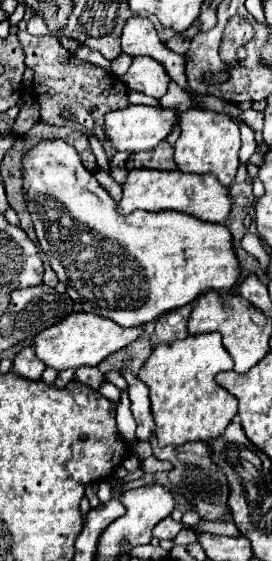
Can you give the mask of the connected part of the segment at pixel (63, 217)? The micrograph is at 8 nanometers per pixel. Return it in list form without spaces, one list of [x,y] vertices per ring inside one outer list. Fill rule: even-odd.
[[[49,139],[49,141],[39,141],[37,145],[33,145],[27,153],[23,153],[23,193],[25,193],[25,203],[27,209],[31,213],[35,231],[37,231],[37,239],[41,249],[47,255],[49,265],[53,267],[53,271],[57,273],[59,281],[67,285],[67,295],[77,301],[85,313],[93,313],[105,319],[115,321],[121,327],[133,327],[133,325],[141,325],[147,321],[155,321],[157,317],[161,317],[167,311],[179,309],[191,301],[195,301],[201,293],[209,291],[209,289],[231,289],[237,283],[239,277],[239,263],[237,257],[233,253],[233,245],[231,245],[231,233],[227,231],[225,225],[217,225],[217,223],[205,223],[199,221],[191,215],[179,213],[179,211],[135,211],[131,215],[119,215],[115,211],[115,201],[111,199],[111,195],[107,193],[107,189],[103,185],[99,185],[99,181],[93,177],[93,173],[83,165],[79,153],[63,139]]]

